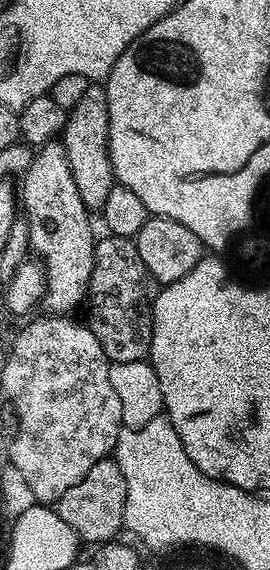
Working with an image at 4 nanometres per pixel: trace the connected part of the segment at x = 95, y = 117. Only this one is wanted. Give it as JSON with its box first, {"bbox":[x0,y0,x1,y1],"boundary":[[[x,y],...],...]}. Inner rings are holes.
{"bbox":[61,84,117,210],"boundary":[[[88,84],[85,95],[77,102],[77,107],[67,110],[61,144],[65,147],[69,171],[73,171],[73,183],[77,183],[77,192],[81,199],[89,210],[102,210],[109,191],[117,184],[109,159],[109,103],[107,90],[102,84]]]}

